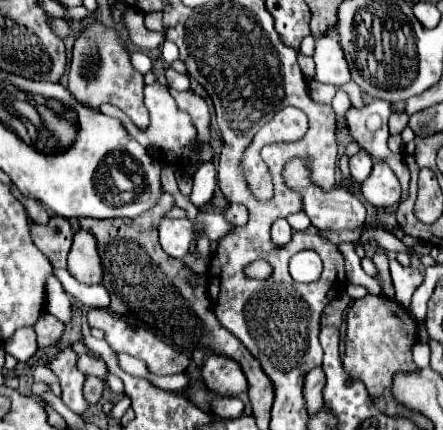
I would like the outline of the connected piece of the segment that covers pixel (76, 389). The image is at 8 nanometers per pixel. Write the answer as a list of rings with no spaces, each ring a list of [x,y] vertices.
[[[71,349],[61,351],[55,359],[46,364],[58,377],[61,389],[63,389],[63,403],[75,411],[85,413],[89,409],[85,397],[83,397],[83,381],[85,375],[75,365],[75,353]]]

